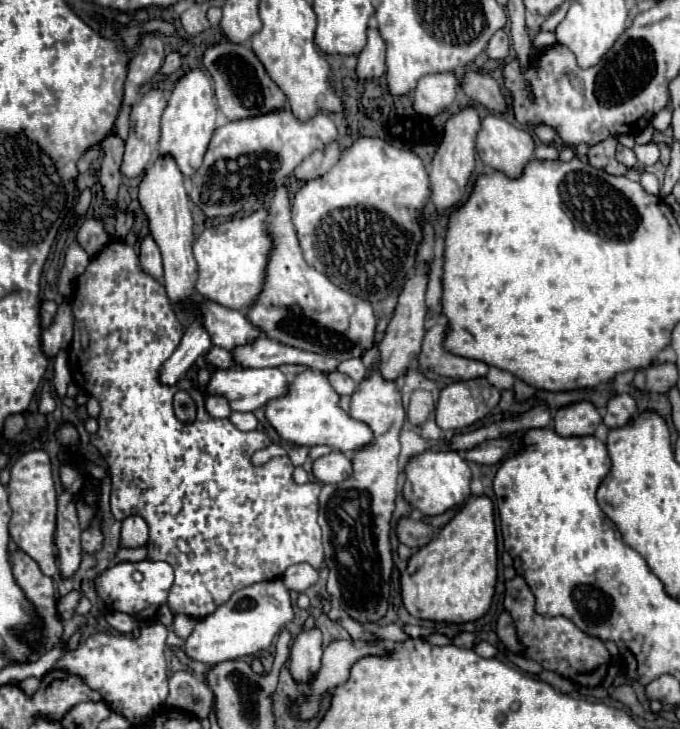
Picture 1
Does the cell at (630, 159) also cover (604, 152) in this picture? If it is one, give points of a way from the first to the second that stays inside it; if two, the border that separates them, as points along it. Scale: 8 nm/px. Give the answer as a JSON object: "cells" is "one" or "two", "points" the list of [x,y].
{"cells":"two","points":[[617,142],[615,152],[616,159],[620,163],[623,163],[626,167],[629,167],[631,170]]}

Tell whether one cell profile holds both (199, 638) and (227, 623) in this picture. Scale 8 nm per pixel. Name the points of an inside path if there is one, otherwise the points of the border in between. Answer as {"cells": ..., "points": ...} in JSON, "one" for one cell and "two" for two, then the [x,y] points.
{"cells":"one","points":[[215,634]]}

